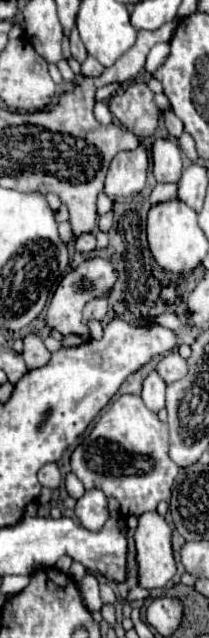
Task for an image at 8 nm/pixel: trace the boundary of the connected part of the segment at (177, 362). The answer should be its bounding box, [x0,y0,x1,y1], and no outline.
[157,352,187,384]

